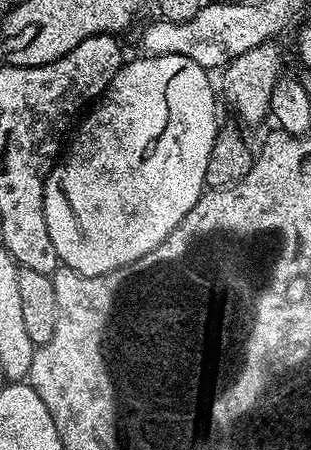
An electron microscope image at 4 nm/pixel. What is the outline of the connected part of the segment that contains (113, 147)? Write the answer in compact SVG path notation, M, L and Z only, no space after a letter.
M150 54L140 57L134 62L129 60L122 65L100 99L101 107L98 110L90 109L84 115L86 116L85 123L82 124L81 131L78 132L77 139L73 142L73 150L66 152L65 159L63 159L63 154L60 161L54 165L52 172L49 173L48 180L45 181L47 232L51 232L51 244L55 244L55 252L60 265L69 266L75 272L87 276L110 274L111 271L118 270L121 266L147 256L147 252L154 250L181 223L183 216L187 216L187 212L195 208L195 204L206 189L207 160L211 160L211 148L215 144L215 136L219 129L217 98L213 95L212 84L209 83L210 71L204 66L195 64L195 60L187 60L187 56L178 54Z

